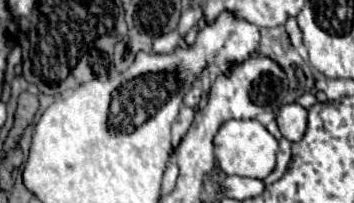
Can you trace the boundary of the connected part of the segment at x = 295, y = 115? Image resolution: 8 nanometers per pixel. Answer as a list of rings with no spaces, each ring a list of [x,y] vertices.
[[[289,103],[279,109],[277,123],[285,139],[299,141],[307,129],[307,109],[303,109],[299,103]]]

